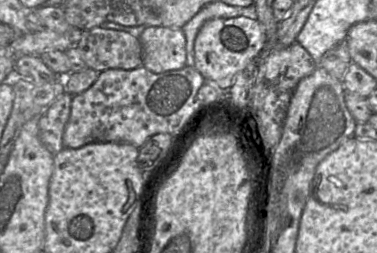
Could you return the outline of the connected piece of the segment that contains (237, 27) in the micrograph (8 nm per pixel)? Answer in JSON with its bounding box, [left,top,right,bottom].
[194,16,266,90]

